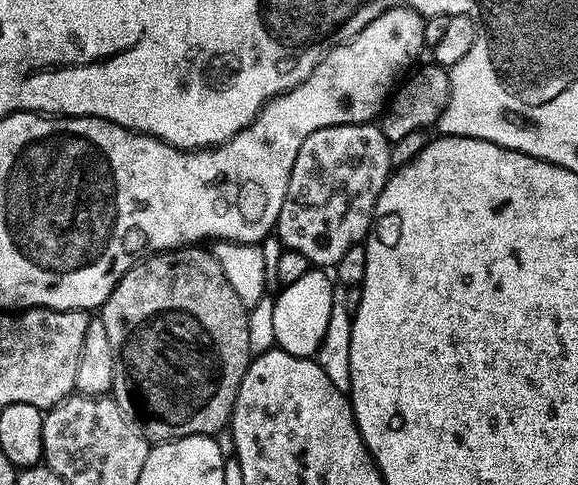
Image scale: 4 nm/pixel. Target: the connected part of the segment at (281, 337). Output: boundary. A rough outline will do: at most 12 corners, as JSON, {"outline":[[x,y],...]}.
{"outline":[[311,268],[277,291],[277,349],[314,358],[336,285]]}

